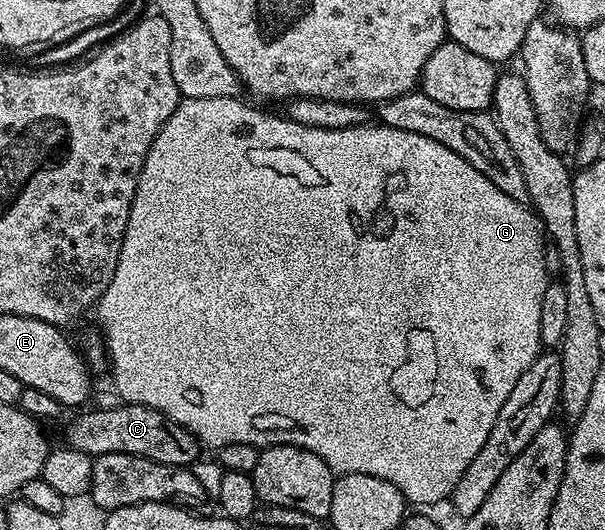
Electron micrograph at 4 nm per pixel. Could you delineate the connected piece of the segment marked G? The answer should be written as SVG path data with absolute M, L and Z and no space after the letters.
M184 97L184 98L182 98L182 100L180 100L180 103L179 103L179 106L177 106L177 107L176 107L176 108L175 108L175 110L174 110L174 111L173 111L173 115L169 115L169 119L168 119L168 120L167 120L167 122L165 122L165 124L163 124L163 125L162 125L162 126L161 126L161 127L160 127L160 128L159 128L159 134L158 134L158 135L157 135L157 136L155 136L155 138L154 138L154 139L153 139L153 143L152 143L152 144L151 144L151 146L150 146L150 147L149 147L149 151L148 151L148 152L147 152L147 154L146 154L146 155L145 155L145 163L144 163L144 164L143 164L143 166L142 166L142 167L141 167L141 175L140 175L140 176L139 176L139 182L138 182L138 183L137 183L137 191L136 191L136 192L135 192L135 198L134 198L134 199L133 199L133 207L132 207L132 208L131 208L131 210L130 210L130 211L129 211L129 223L128 223L128 224L127 224L127 226L126 226L126 227L125 227L125 239L124 239L124 240L123 240L123 242L122 242L122 243L121 243L121 251L120 251L120 252L119 252L119 258L118 258L118 259L117 259L117 271L113 271L113 279L109 279L109 287L105 287L105 295L104 295L104 296L103 296L103 298L101 298L101 300L100 300L100 301L99 301L99 304L98 304L98 306L97 306L97 314L98 314L98 313L99 313L99 325L100 325L100 327L101 327L101 328L103 328L103 333L102 333L102 332L101 332L101 337L102 337L102 340L103 340L103 341L104 341L104 342L105 342L105 353L106 353L106 356L107 356L107 357L108 357L108 358L109 358L109 365L110 365L110 361L111 361L111 377L112 377L112 379L113 379L113 380L115 380L115 389L116 389L116 391L117 391L117 392L119 392L119 397L118 397L118 400L119 400L119 401L120 401L120 402L123 402L123 403L126 403L126 404L129 404L129 405L144 405L144 406L145 406L145 407L153 407L153 408L154 408L154 409L156 409L156 410L157 410L157 411L161 411L161 412L162 412L162 413L163 413L163 414L165 414L165 416L166 416L166 417L168 417L168 418L169 418L169 419L170 419L170 420L171 420L171 421L172 421L172 422L173 422L173 423L177 423L177 424L178 424L178 425L180 425L180 426L181 426L181 427L185 427L185 428L186 428L186 429L187 429L187 430L189 430L189 431L190 431L190 432L191 432L191 434L193 434L193 436L194 436L194 437L196 437L196 439L197 439L197 440L198 440L198 441L199 441L199 443L200 443L200 446L203 446L203 447L206 447L206 448L207 448L207 445L208 445L208 447L209 447L209 448L211 448L211 451L217 451L217 450L218 450L218 449L220 449L220 448L221 448L221 447L225 447L225 446L226 446L226 445L228 445L228 444L229 444L229 443L270 443L270 444L273 444L273 445L296 445L296 446L297 446L297 447L301 447L301 448L302 448L302 449L308 449L308 450L309 450L309 451L313 451L313 455L317 455L317 456L318 456L318 457L320 457L320 458L321 458L321 459L325 459L325 463L326 463L326 464L327 464L327 466L328 466L328 467L330 467L330 469L331 469L331 472L332 472L332 473L334 473L334 474L336 474L336 475L342 475L342 474L344 474L344 473L356 473L356 474L357 474L357 475L373 475L373 476L374 476L374 477L376 477L376 478L377 478L377 479L385 479L385 480L386 480L386 481L388 481L388 482L389 482L389 483L393 483L393 487L397 487L397 488L398 488L398 489L399 489L399 490L400 490L400 491L401 491L401 495L402 495L402 496L403 496L403 500L404 500L404 501L406 501L406 502L408 502L408 503L410 503L410 504L411 504L411 505L412 505L412 506L415 506L415 507L427 507L427 506L423 506L423 505L431 505L431 504L433 504L433 503L434 503L434 501L439 501L439 500L441 500L441 499L442 499L442 497L443 497L443 500L444 500L444 499L447 499L447 498L450 498L450 496L451 496L451 492L452 492L452 491L453 491L453 487L454 487L454 486L455 486L455 484L456 484L456 483L457 483L457 479L461 479L461 475L462 475L462 474L463 474L463 472L464 472L464 471L465 471L465 467L469 467L469 463L473 463L473 459L474 459L474 457L475 457L475 456L477 456L477 451L481 451L481 447L485 447L485 439L489 439L489 431L493 431L493 419L497 419L497 411L501 411L501 403L505 403L505 399L506 399L506 398L507 398L507 396L508 396L508 395L509 395L509 391L513 391L513 383L517 383L517 379L521 379L521 375L522 375L522 374L523 374L523 372L524 372L524 371L525 371L525 370L527 370L527 368L529 368L529 367L530 367L530 366L531 366L531 364L532 364L532 363L533 363L533 362L534 362L534 361L535 361L535 358L536 358L536 357L538 357L538 356L539 356L539 354L540 354L540 352L541 352L541 346L540 346L540 343L539 343L539 328L540 328L540 327L541 327L541 299L542 299L542 298L543 298L543 296L544 296L544 295L545 295L545 291L546 291L546 290L547 290L547 286L548 286L548 284L549 284L549 278L547 278L547 277L549 277L549 270L548 270L548 269L547 269L547 268L546 268L546 267L545 267L545 259L544 259L544 258L543 258L543 246L544 246L544 244L545 244L545 233L544 233L544 230L543 230L543 229L542 229L542 228L541 228L541 222L540 222L540 220L539 220L539 218L538 218L538 216L536 216L536 214L535 214L535 213L534 213L534 212L532 212L532 210L531 210L531 209L530 209L530 208L528 208L528 206L527 206L527 205L526 205L526 204L524 204L524 202L522 202L522 201L514 201L514 200L513 200L513 199L509 199L509 195L505 195L505 191L501 191L501 187L493 187L493 183L489 183L489 179L485 179L485 175L481 175L481 171L477 171L477 167L473 167L473 166L472 166L472 165L470 165L470 164L469 164L469 163L465 163L465 159L461 159L461 155L457 155L457 154L456 154L456 153L454 153L454 152L453 152L453 151L449 151L449 147L441 147L441 143L437 143L437 142L436 142L436 141L434 141L434 140L433 140L433 139L429 139L429 138L428 138L428 137L426 137L426 136L425 136L425 135L413 135L413 131L401 131L401 130L400 130L400 129L394 129L394 128L393 128L393 127L389 127L389 126L388 126L388 125L385 125L385 124L382 124L382 123L368 123L368 124L365 124L365 125L361 125L361 126L347 126L347 127L345 127L345 128L344 128L344 129L339 129L339 130L325 130L325 129L322 129L322 128L321 128L321 127L315 127L315 126L302 126L302 125L301 125L301 123L297 123L297 122L293 122L293 121L288 121L288 120L287 120L287 118L286 118L286 117L285 117L285 116L283 116L283 115L278 115L278 117L274 117L274 115L273 115L273 114L271 114L271 113L262 113L262 111L261 111L261 110L259 110L259 109L254 109L254 107L253 107L253 106L251 106L251 105L246 105L246 103L245 103L245 102L243 102L243 99L240 99L240 98L239 98L239 97L231 97L231 98L187 98L187 97Z

